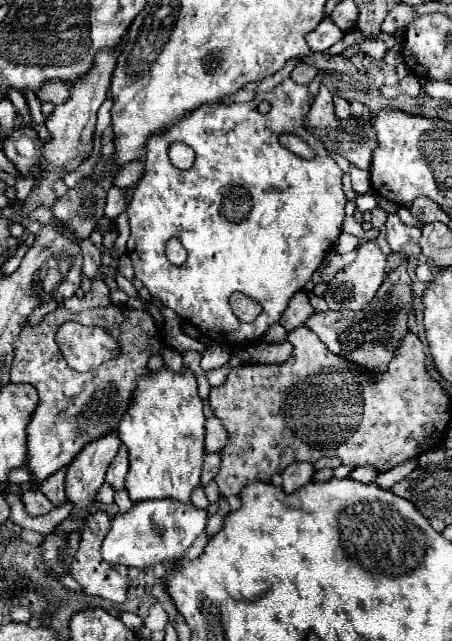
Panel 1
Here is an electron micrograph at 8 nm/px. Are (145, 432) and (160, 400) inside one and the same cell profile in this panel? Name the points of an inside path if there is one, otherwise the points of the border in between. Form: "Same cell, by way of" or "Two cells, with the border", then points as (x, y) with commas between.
Same cell, by way of (139, 416)

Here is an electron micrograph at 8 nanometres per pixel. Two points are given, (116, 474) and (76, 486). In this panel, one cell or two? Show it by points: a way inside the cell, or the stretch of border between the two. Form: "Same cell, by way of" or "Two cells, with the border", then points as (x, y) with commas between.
Two cells, with the border (106, 481), (105, 476), (107, 470), (109, 469), (109, 466), (111, 465), (113, 458), (115, 458), (115, 456), (117, 455), (119, 446), (122, 443)

